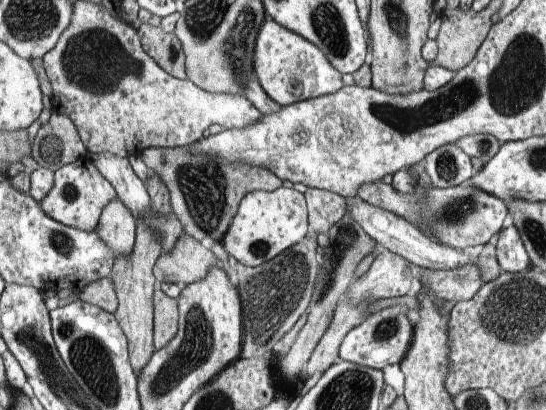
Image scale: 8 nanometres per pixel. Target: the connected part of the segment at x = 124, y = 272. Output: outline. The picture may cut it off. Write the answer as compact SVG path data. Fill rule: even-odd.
M141 219L136 223L133 251L127 257L125 255L117 257L110 275L118 298L118 308L113 314L127 337L129 361L137 377L156 350L154 346L154 295L158 282L154 269L162 251L163 247L159 239L149 229L149 225Z

